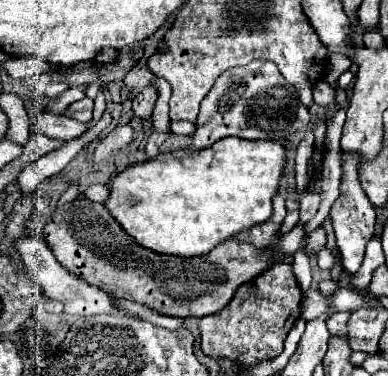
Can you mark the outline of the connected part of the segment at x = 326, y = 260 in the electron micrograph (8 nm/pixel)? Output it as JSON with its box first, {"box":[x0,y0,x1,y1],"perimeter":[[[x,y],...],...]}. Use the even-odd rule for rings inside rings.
{"box":[319,247,339,269],"perimeter":[[[323,247],[319,251],[319,267],[321,269],[331,269],[331,267],[335,267],[335,263],[339,263],[339,257],[331,249]]]}

